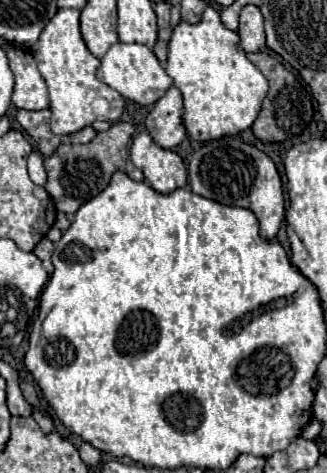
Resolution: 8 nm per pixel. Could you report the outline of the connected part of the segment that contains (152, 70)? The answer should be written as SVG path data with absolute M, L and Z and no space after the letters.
M124 42L114 44L106 52L106 56L102 58L102 64L98 68L98 80L108 84L110 88L114 88L116 92L120 92L124 98L134 100L142 106L150 106L156 100L160 100L164 96L164 92L172 86L170 76L160 66L158 58L154 56L154 52L148 46L144 46L144 44L124 44Z

